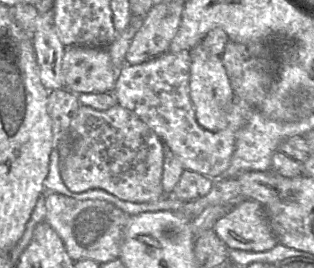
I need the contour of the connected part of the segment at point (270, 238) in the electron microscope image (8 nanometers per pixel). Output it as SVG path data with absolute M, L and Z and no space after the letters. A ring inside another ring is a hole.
M244 199L213 227L216 235L228 249L264 252L278 244L265 212L258 201Z

